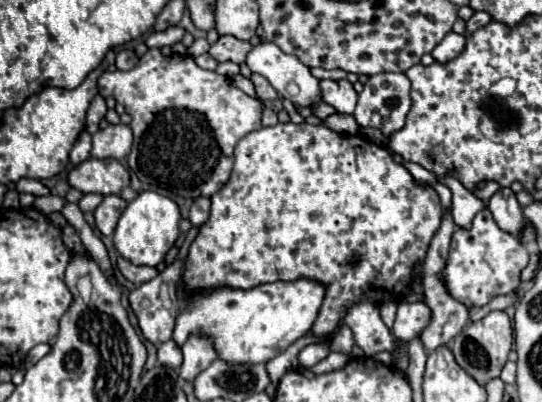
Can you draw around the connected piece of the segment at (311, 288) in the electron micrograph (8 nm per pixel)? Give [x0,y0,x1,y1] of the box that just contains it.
[174,279,324,365]

